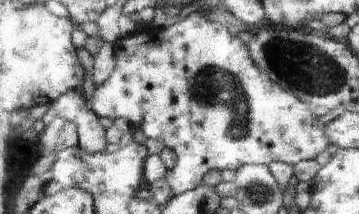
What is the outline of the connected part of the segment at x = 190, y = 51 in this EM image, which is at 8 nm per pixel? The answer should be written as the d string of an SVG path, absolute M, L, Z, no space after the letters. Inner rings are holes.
M189 16L161 32L155 28L141 32L141 36L131 36L117 44L117 52L119 66L109 82L97 90L93 108L99 116L133 120L135 126L145 130L148 138L163 142L165 147L177 153L178 164L168 174L171 196L198 189L204 184L205 176L215 168L239 170L245 164L273 164L279 160L299 164L307 158L317 158L333 144L327 136L327 126L317 122L317 114L309 104L281 88L265 70L261 70L253 60L249 46L239 36L233 36L227 26L205 16Z

